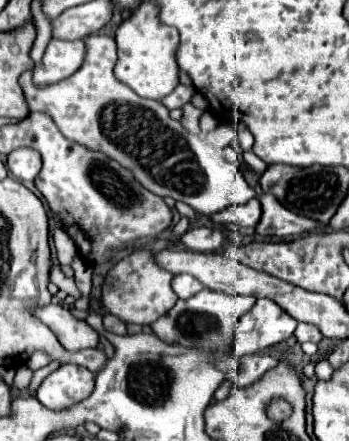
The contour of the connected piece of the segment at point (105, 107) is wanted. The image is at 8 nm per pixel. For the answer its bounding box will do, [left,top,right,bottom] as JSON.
[20,35,256,215]

